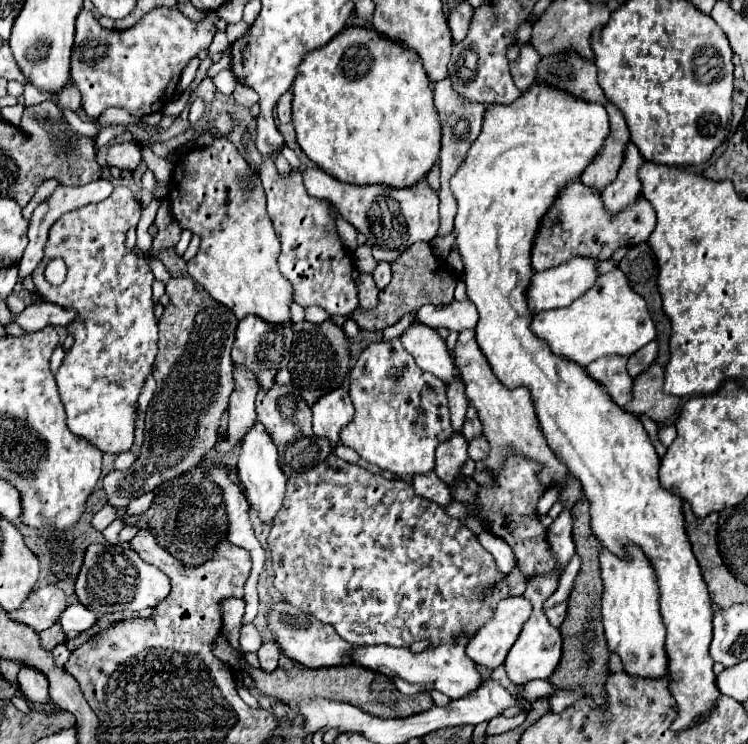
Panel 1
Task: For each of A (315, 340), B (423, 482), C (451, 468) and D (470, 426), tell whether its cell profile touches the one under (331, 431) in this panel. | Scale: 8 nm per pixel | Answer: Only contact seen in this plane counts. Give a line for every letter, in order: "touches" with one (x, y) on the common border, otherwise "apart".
A: touches (325, 394)
B: apart
C: apart
D: apart

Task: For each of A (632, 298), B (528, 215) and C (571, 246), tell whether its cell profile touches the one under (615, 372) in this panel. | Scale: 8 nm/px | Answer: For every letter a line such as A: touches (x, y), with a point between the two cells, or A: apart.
A: touches (605, 355)
B: touches (602, 388)
C: apart

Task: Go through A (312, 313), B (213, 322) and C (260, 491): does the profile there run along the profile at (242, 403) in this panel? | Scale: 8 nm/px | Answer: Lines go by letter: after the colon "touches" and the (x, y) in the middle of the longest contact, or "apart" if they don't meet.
A: apart
B: touches (233, 386)
C: touches (245, 432)

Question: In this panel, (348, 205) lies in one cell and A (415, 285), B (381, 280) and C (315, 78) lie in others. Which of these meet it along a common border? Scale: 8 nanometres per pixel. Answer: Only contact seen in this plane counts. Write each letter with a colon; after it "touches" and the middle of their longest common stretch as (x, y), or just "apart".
A: touches (409, 247)
B: touches (384, 260)
C: touches (368, 183)

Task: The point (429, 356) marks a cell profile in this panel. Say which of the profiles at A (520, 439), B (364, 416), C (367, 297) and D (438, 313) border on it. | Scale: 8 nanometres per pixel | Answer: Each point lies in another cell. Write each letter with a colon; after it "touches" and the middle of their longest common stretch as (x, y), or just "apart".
A: touches (454, 366)
B: touches (417, 364)
C: apart
D: touches (425, 324)

